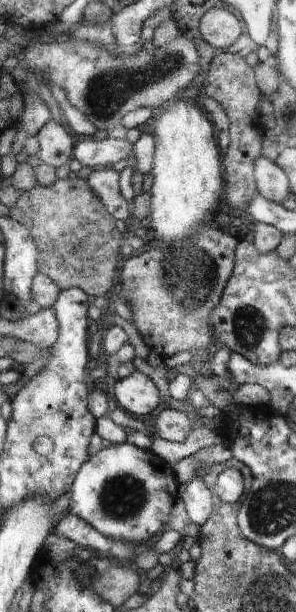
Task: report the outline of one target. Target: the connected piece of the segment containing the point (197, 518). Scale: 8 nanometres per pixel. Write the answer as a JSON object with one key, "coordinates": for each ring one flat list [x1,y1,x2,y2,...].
{"coordinates":[[198,476,184,485,182,500,190,521,196,525,204,526,213,515,212,490]]}

